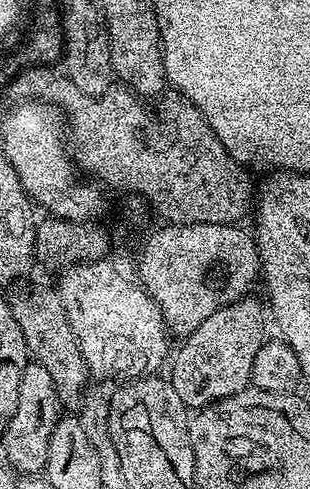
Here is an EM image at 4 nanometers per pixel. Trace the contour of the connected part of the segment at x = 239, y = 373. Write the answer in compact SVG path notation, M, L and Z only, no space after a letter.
M245 296L240 301L213 311L213 315L209 315L209 319L205 319L201 327L197 327L197 331L182 338L180 345L183 346L176 353L174 350L169 380L173 391L177 391L181 403L188 410L201 410L251 385L253 359L265 340L265 309L264 306L263 309L259 306L259 301L254 296Z

